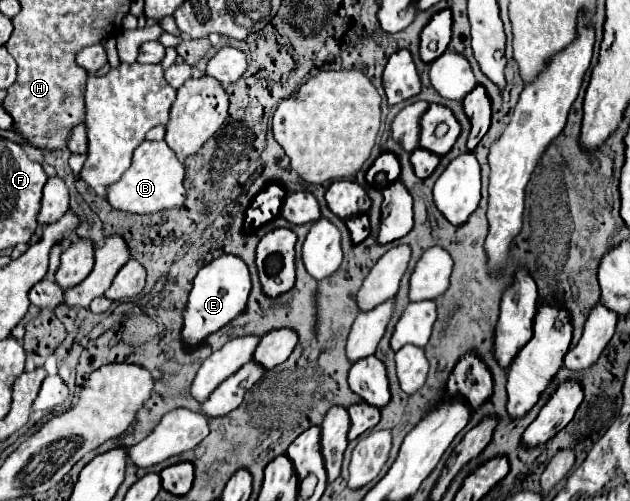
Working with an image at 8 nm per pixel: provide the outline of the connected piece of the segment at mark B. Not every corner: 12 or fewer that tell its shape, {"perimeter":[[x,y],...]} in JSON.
{"perimeter":[[144,141],[108,187],[126,213],[182,207],[184,165],[164,141]]}

